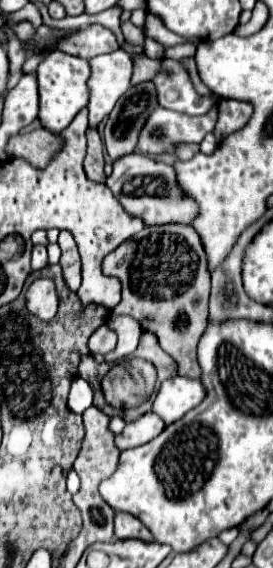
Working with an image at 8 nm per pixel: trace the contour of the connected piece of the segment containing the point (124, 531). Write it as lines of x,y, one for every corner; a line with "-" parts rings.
115,513
115,537
117,539
141,539
153,541
151,531
133,515
129,513

